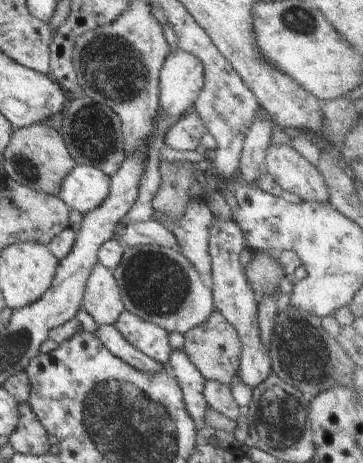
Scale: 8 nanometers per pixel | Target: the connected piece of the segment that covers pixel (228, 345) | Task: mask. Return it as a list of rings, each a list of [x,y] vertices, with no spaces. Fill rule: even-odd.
[[[215,308],[204,324],[185,332],[183,336],[183,351],[206,381],[218,381],[227,385],[236,381],[242,345],[236,329],[224,319],[220,311]]]

